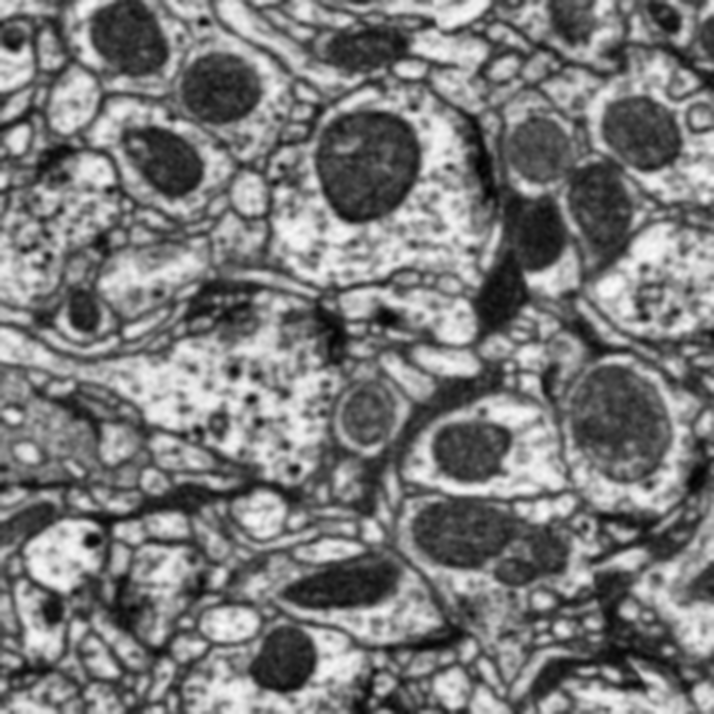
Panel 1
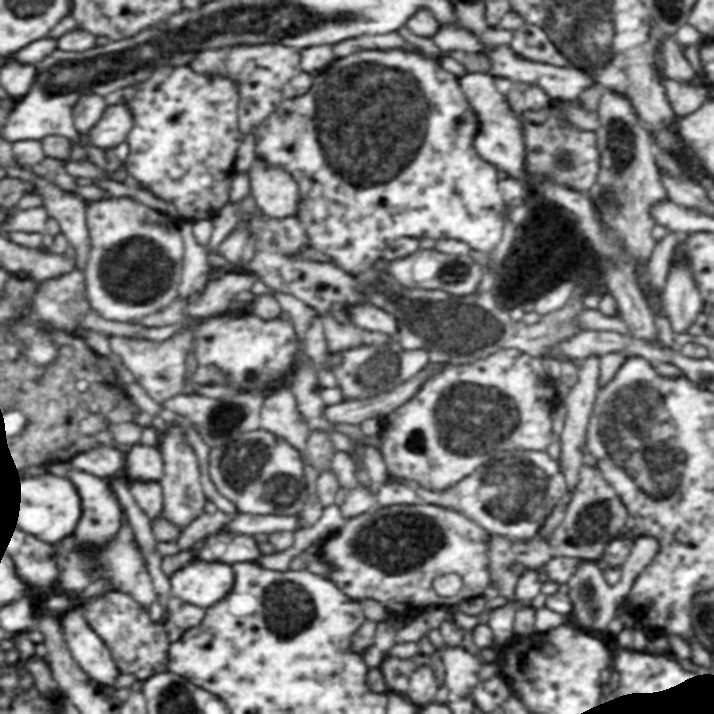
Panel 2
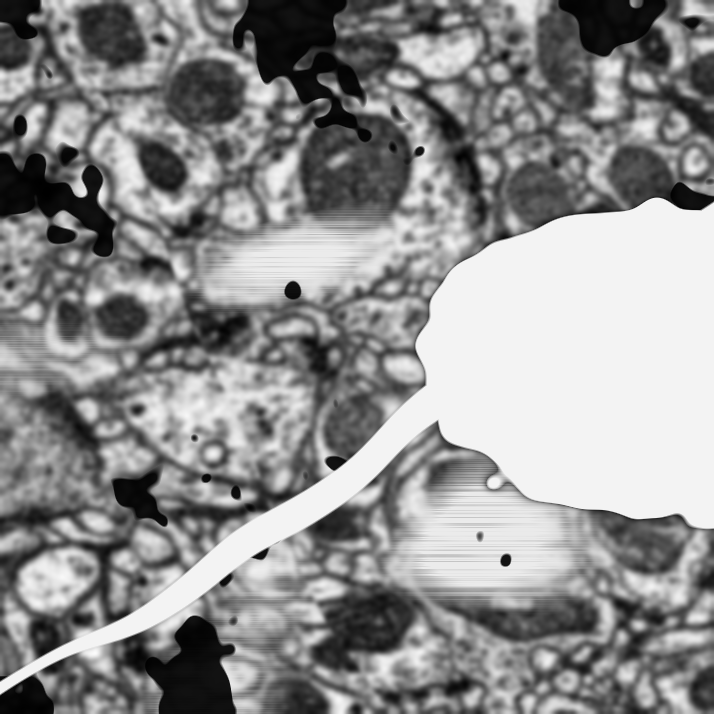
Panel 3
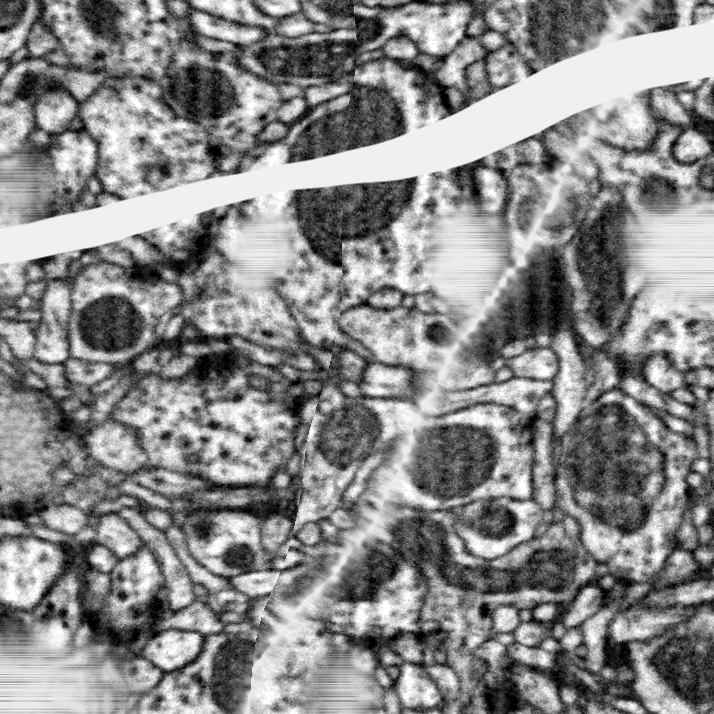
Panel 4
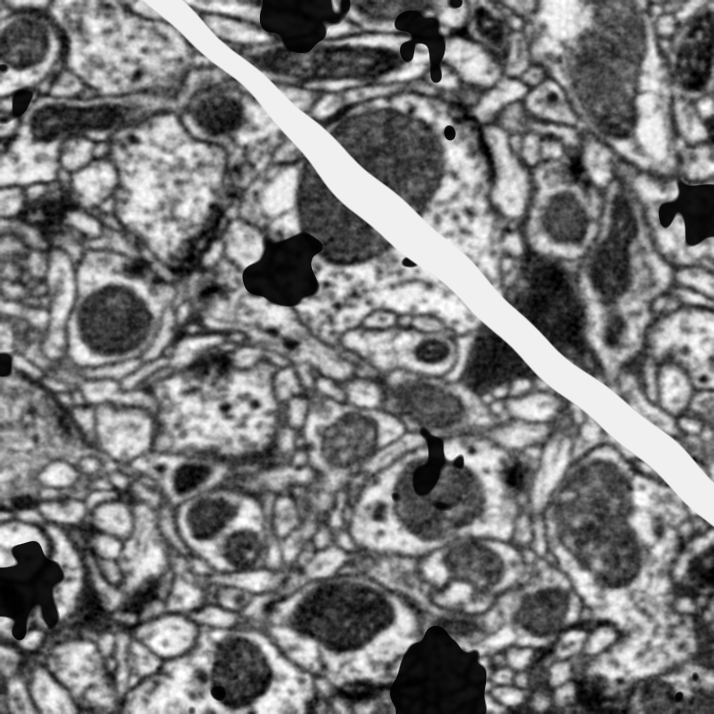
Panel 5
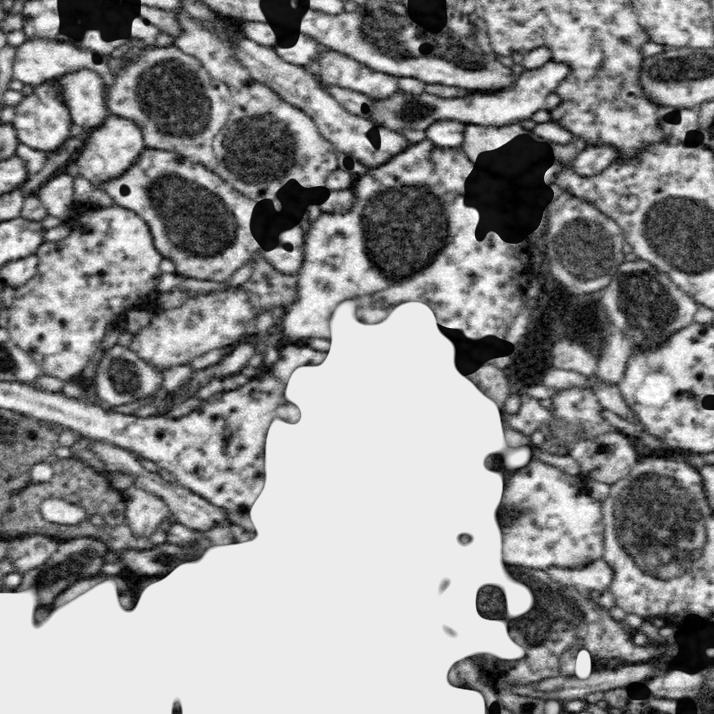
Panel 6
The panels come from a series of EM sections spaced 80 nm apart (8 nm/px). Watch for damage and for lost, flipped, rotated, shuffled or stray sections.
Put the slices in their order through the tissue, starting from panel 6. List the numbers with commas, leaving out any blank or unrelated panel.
6, 1, 3, 4, 5, 2

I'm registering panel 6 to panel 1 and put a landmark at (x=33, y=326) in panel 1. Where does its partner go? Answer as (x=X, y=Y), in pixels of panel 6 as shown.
(x=65, y=380)

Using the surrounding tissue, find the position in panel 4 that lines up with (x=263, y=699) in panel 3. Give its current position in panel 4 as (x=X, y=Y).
(x=215, y=671)

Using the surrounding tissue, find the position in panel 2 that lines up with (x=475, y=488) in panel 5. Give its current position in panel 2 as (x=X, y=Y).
(x=514, y=408)

